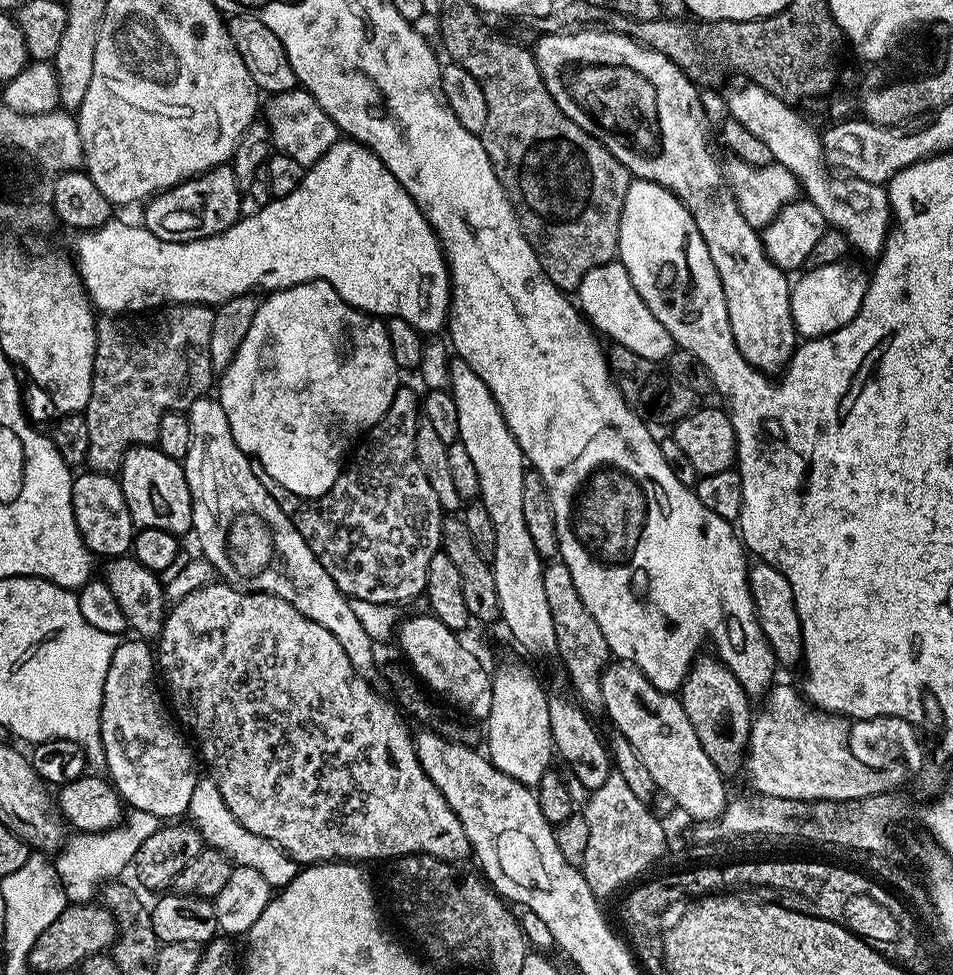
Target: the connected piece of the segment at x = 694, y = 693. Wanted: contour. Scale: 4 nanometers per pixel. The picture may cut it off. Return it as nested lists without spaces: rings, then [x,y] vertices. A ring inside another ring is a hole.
[[[715,655],[703,656],[693,660],[678,699],[686,710],[686,718],[690,718],[690,726],[694,726],[694,734],[698,734],[698,742],[702,742],[702,750],[710,754],[721,770],[729,770],[745,759],[754,708],[748,705],[749,693],[728,665]]]

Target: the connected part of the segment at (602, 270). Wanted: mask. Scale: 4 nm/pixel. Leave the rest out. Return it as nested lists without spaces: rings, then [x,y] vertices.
[[[619,262],[603,264],[586,278],[582,278],[578,289],[578,307],[589,324],[601,337],[607,338],[612,344],[626,346],[626,350],[634,350],[641,358],[650,358],[657,362],[667,361],[668,355],[674,351],[672,335],[654,314],[650,314],[650,306],[642,302],[642,294],[634,290],[634,282],[630,282],[630,274],[626,274],[626,266]]]

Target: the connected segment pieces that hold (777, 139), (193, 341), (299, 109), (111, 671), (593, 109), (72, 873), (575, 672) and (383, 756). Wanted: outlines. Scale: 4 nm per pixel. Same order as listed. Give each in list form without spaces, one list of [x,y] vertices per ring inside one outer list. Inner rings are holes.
[[[744,82],[741,85],[726,96],[727,115],[746,126],[746,130],[750,130],[754,138],[762,138],[762,142],[766,142],[773,161],[786,166],[786,170],[794,174],[803,195],[811,200],[814,206],[818,206],[818,210],[822,210],[825,225],[841,232],[855,251],[857,248],[864,256],[879,257],[894,224],[887,187],[833,174],[824,161],[821,137],[796,113],[797,109],[793,105],[778,99],[757,84]]]
[[[166,304],[162,308],[149,310],[143,314],[104,314],[96,321],[96,349],[94,350],[94,374],[90,386],[90,402],[83,410],[86,430],[90,430],[90,450],[87,467],[94,472],[116,474],[124,455],[138,444],[155,445],[158,438],[158,422],[167,412],[187,413],[189,406],[203,396],[209,395],[214,388],[214,373],[210,366],[210,329],[214,326],[214,311],[206,304]]]
[[[299,86],[288,92],[269,95],[262,108],[262,120],[272,135],[273,149],[305,166],[318,162],[318,158],[322,158],[322,154],[326,154],[338,139],[338,129],[330,114],[326,114],[316,99]]]
[[[139,638],[131,639],[117,645],[114,656],[108,661],[106,682],[103,683],[100,711],[103,767],[108,768],[107,779],[112,781],[121,801],[129,809],[161,818],[180,818],[187,813],[196,789],[198,760],[189,741],[180,737],[181,729],[168,713],[151,645]]]
[[[581,26],[575,30],[548,32],[537,44],[534,44],[534,55],[538,70],[542,74],[542,82],[546,82],[546,90],[550,90],[550,98],[554,98],[558,110],[562,110],[562,114],[566,114],[566,118],[570,118],[570,122],[582,126],[582,130],[586,130],[586,134],[598,138],[598,142],[602,142],[602,146],[606,146],[606,150],[610,150],[610,154],[614,154],[614,158],[618,158],[618,162],[622,162],[622,166],[626,166],[626,170],[635,179],[649,180],[670,190],[682,201],[686,210],[690,210],[690,214],[702,234],[702,242],[706,242],[706,250],[710,250],[710,262],[714,262],[714,270],[718,270],[720,284],[724,287],[730,330],[734,334],[734,342],[738,346],[742,358],[746,358],[746,362],[750,362],[750,366],[754,366],[759,372],[765,374],[783,373],[798,347],[798,333],[792,321],[790,280],[784,269],[779,268],[766,254],[761,233],[752,228],[750,222],[746,222],[746,218],[742,218],[742,210],[738,210],[738,202],[734,198],[732,187],[728,185],[725,165],[722,160],[720,164],[715,150],[712,149],[712,140],[708,137],[708,116],[704,113],[704,104],[700,101],[699,90],[692,85],[695,84],[693,77],[689,76],[683,68],[679,68],[672,60],[666,58],[664,54],[658,54],[654,49],[638,43],[630,36],[624,36],[620,32],[610,32],[600,26]]]
[[[126,816],[123,822],[105,832],[73,833],[64,843],[55,857],[61,891],[71,904],[91,903],[94,892],[106,881],[115,879],[125,869],[128,870],[138,848],[132,848],[132,836],[128,836],[128,828],[132,828],[132,819]]]
[[[557,558],[544,564],[542,586],[546,590],[546,603],[550,606],[550,614],[554,618],[555,655],[560,656],[565,670],[568,671],[568,680],[576,691],[575,699],[589,717],[603,717],[605,710],[602,702],[602,674],[610,663],[606,637],[602,635],[598,622],[594,622],[594,614],[586,610],[586,602],[582,602],[578,595],[574,578],[570,575],[570,570],[566,570],[563,560]]]
[[[211,582],[171,605],[170,611],[164,617],[164,628],[158,637],[159,644],[158,672],[166,689],[167,703],[175,719],[181,725],[188,724],[194,744],[196,739],[195,747],[198,749],[199,759],[203,763],[205,760],[212,767],[211,775],[230,814],[234,814],[234,818],[238,818],[238,822],[242,822],[242,826],[246,826],[250,834],[258,834],[274,842],[300,866],[325,862],[365,862],[364,860],[388,859],[391,861],[393,858],[417,854],[453,862],[464,862],[464,859],[469,859],[472,847],[466,838],[466,830],[462,830],[462,822],[458,814],[450,810],[438,786],[434,786],[426,770],[422,770],[422,762],[418,762],[413,733],[411,731],[408,733],[408,728],[404,725],[405,717],[387,695],[379,696],[364,681],[367,679],[357,672],[346,650],[342,650],[342,645],[338,643],[338,638],[334,638],[334,634],[330,634],[326,626],[318,626],[318,622],[306,618],[306,614],[294,610],[290,602],[278,598],[275,594],[241,592],[230,584]]]

